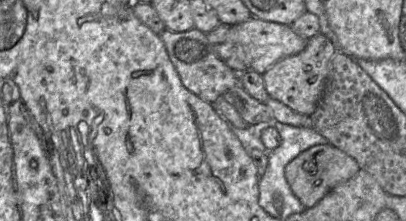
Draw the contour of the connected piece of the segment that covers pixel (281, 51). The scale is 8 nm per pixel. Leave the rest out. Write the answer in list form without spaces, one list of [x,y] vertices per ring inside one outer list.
[[[254,16],[243,23],[230,26],[227,37],[227,41],[241,46],[248,71],[255,71],[259,74],[264,74],[268,68],[281,59],[302,51],[307,44],[307,40],[296,34],[290,25],[265,21]]]

